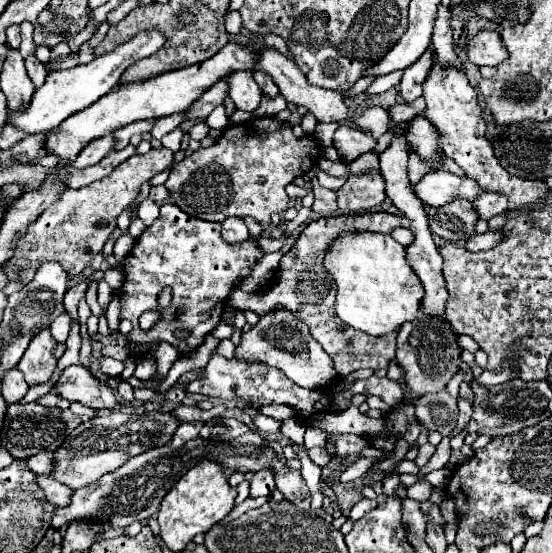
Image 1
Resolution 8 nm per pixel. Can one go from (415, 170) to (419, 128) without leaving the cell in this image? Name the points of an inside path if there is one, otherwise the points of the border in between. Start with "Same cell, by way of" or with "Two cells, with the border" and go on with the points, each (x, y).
Two cells, with the border (411, 148), (414, 149), (414, 153), (418, 154), (418, 157), (421, 157), (424, 161), (428, 162), (431, 165)

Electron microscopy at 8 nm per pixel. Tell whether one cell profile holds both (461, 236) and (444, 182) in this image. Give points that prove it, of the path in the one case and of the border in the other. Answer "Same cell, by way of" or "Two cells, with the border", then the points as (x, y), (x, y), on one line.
Two cells, with the border (425, 206), (438, 208), (439, 206), (444, 206), (445, 204), (452, 202), (455, 198), (464, 198), (465, 200), (470, 201)

